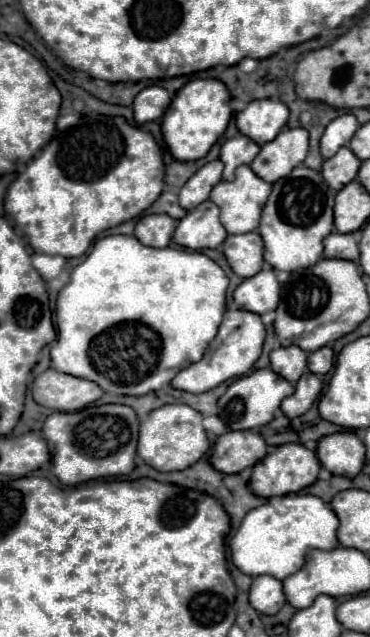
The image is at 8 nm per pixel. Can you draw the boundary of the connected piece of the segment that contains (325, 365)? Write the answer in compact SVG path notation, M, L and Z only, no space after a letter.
M324 346L316 352L308 354L308 370L314 374L328 374L334 366L334 352L332 348Z

